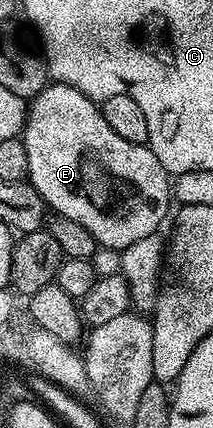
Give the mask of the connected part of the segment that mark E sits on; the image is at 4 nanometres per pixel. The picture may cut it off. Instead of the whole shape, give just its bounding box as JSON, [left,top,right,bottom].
[21,84,173,251]

